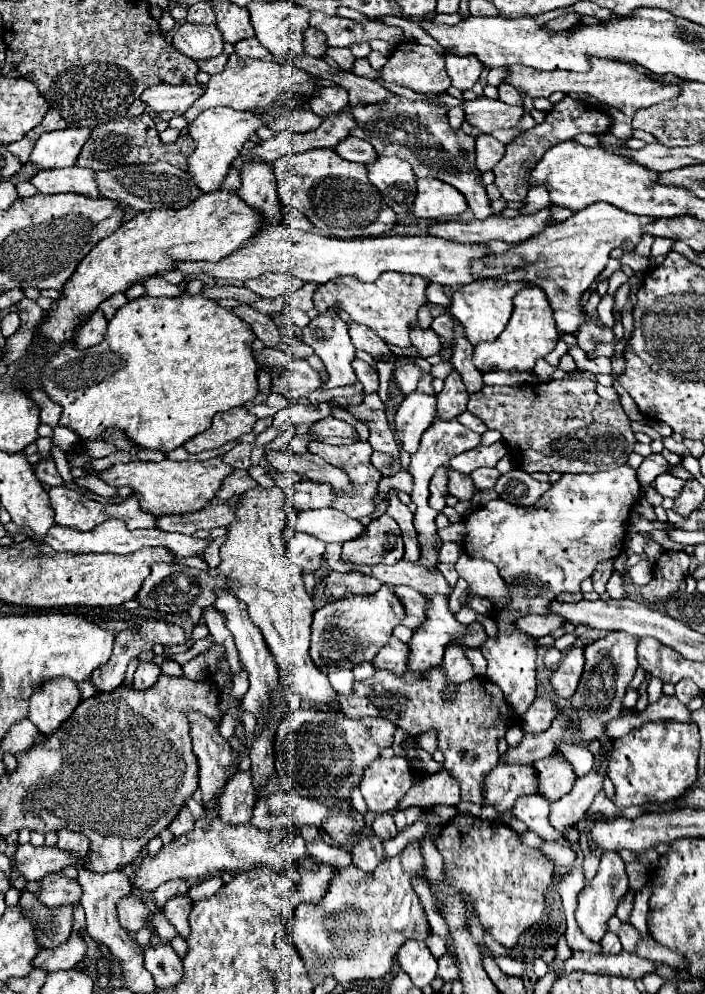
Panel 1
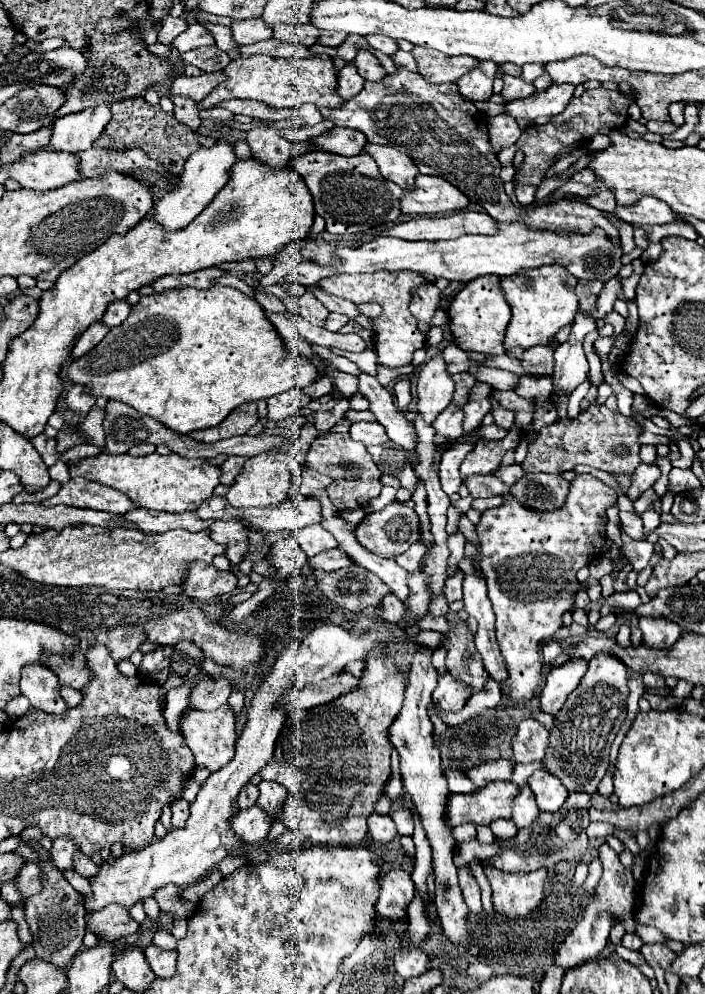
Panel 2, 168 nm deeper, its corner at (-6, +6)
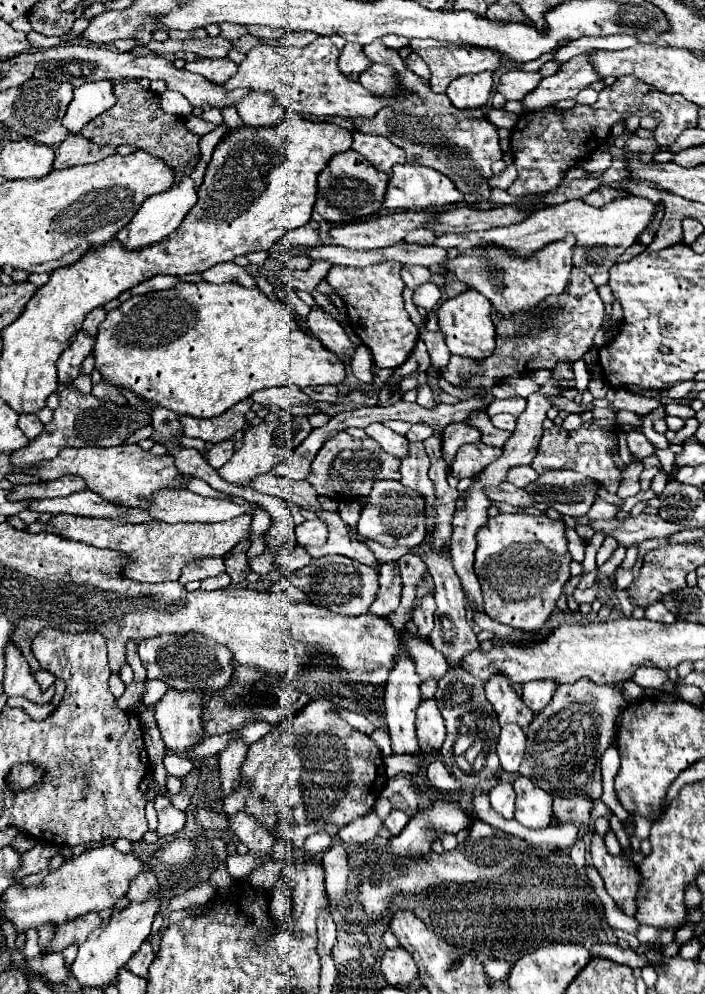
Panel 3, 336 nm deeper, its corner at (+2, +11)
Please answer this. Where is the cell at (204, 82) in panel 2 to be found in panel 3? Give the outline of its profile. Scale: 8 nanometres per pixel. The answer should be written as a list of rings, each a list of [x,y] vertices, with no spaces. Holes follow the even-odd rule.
[[[201,58],[201,60],[185,64],[185,70],[201,74],[215,84],[225,84],[233,74],[237,74],[237,68],[239,66],[235,62],[231,62],[229,58],[217,58],[217,60]]]

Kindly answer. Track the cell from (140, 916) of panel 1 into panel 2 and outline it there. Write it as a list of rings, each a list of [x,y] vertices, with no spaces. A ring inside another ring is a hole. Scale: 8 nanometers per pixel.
[[[107,905],[91,915],[89,931],[101,935],[105,941],[117,941],[123,935],[131,935],[139,929],[139,923],[129,915],[129,909],[121,905]]]

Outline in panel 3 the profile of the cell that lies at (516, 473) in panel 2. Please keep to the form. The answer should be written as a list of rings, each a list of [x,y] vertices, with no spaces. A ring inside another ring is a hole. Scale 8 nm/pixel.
[[[521,466],[521,468],[511,468],[509,470],[509,482],[527,488],[529,484],[533,484],[539,478],[539,474],[531,468],[531,466]]]

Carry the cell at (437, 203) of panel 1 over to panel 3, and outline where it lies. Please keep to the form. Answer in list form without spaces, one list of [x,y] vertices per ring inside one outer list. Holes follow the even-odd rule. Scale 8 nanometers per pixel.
[[[397,164],[393,168],[391,180],[387,184],[387,194],[385,194],[383,206],[391,208],[391,210],[413,210],[413,208],[457,204],[461,200],[463,200],[463,194],[441,172],[427,168],[427,166],[419,166],[419,164]]]

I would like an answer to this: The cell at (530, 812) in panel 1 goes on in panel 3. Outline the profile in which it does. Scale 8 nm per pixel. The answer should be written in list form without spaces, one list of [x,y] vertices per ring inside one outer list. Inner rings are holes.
[[[509,782],[493,786],[489,792],[489,802],[497,814],[501,814],[507,820],[513,818],[513,786]]]

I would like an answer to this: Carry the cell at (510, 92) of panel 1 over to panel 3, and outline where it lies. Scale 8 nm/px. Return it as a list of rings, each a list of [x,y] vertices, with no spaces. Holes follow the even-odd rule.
[[[505,72],[499,80],[499,92],[507,100],[523,100],[529,92],[533,92],[539,82],[543,80],[541,74],[537,72]]]

